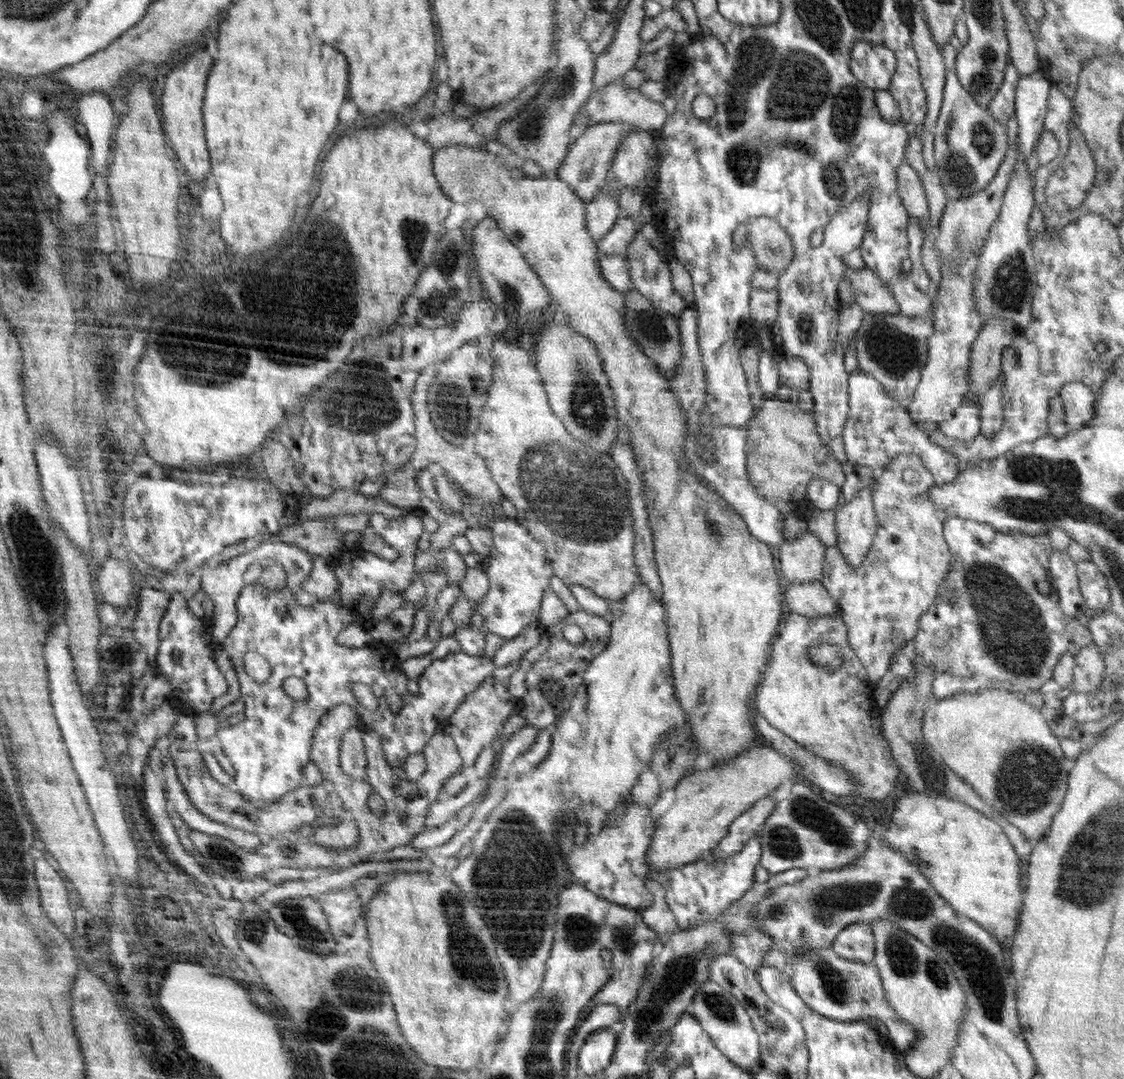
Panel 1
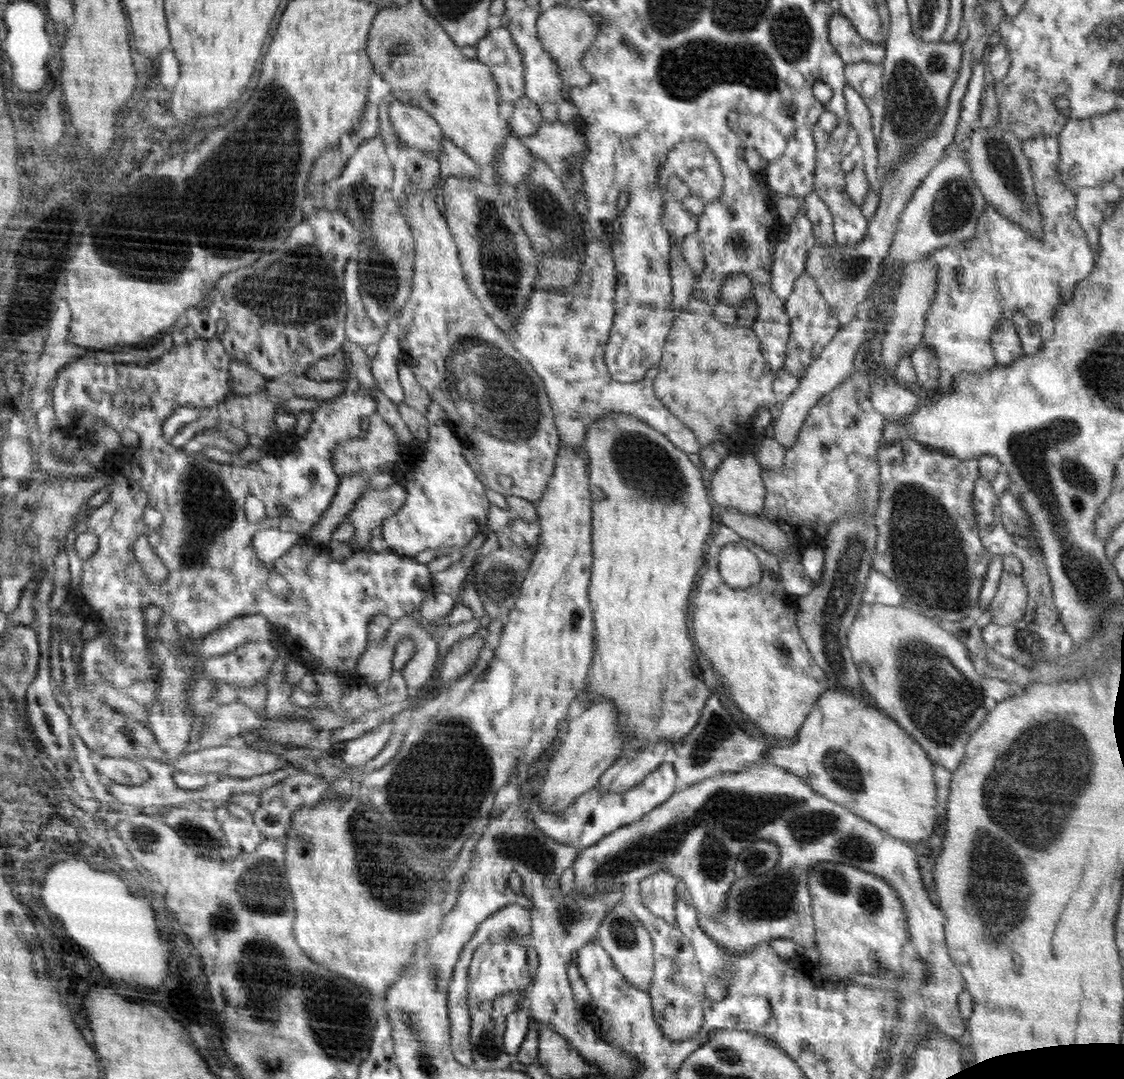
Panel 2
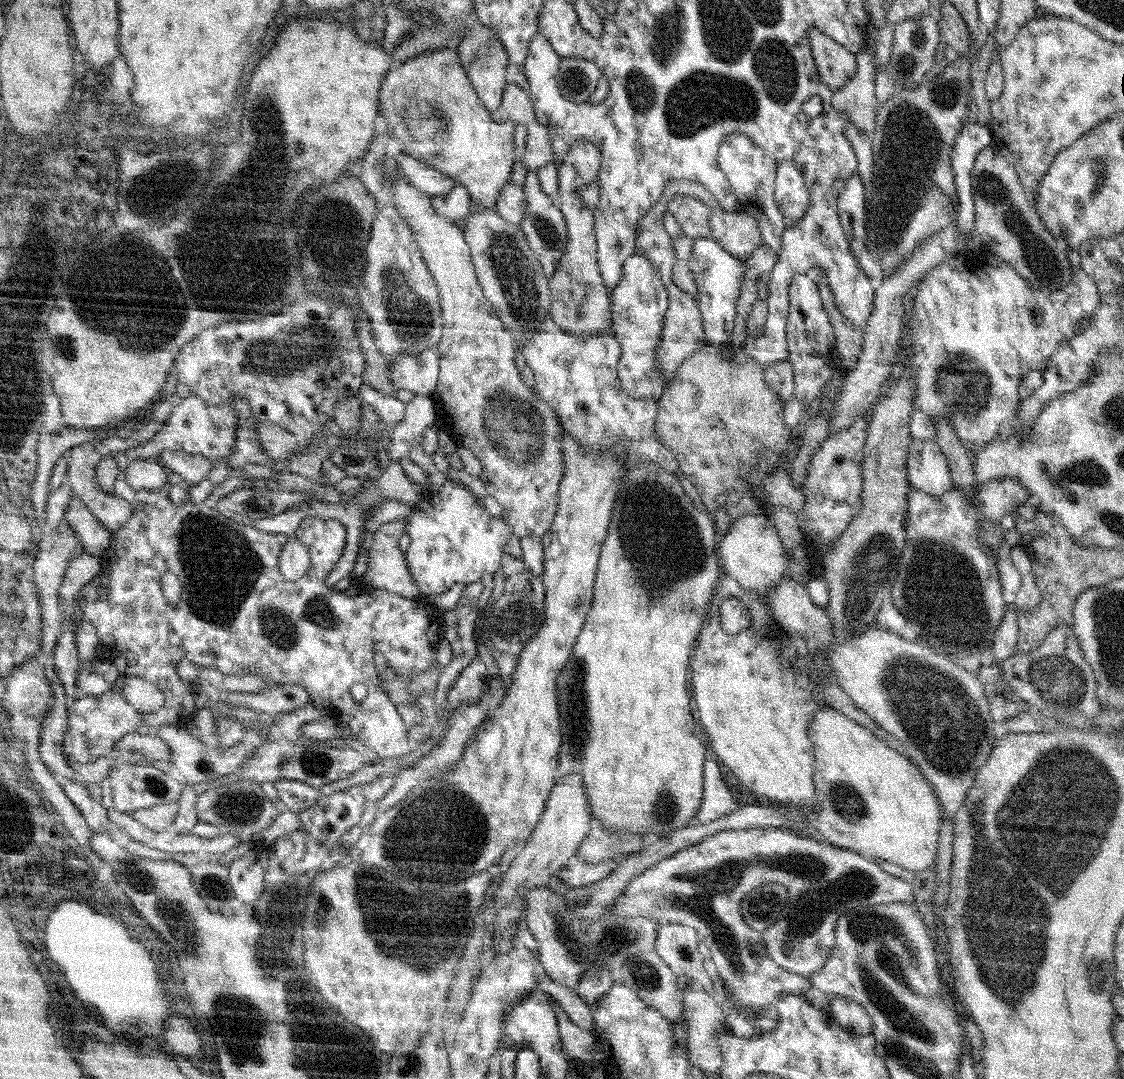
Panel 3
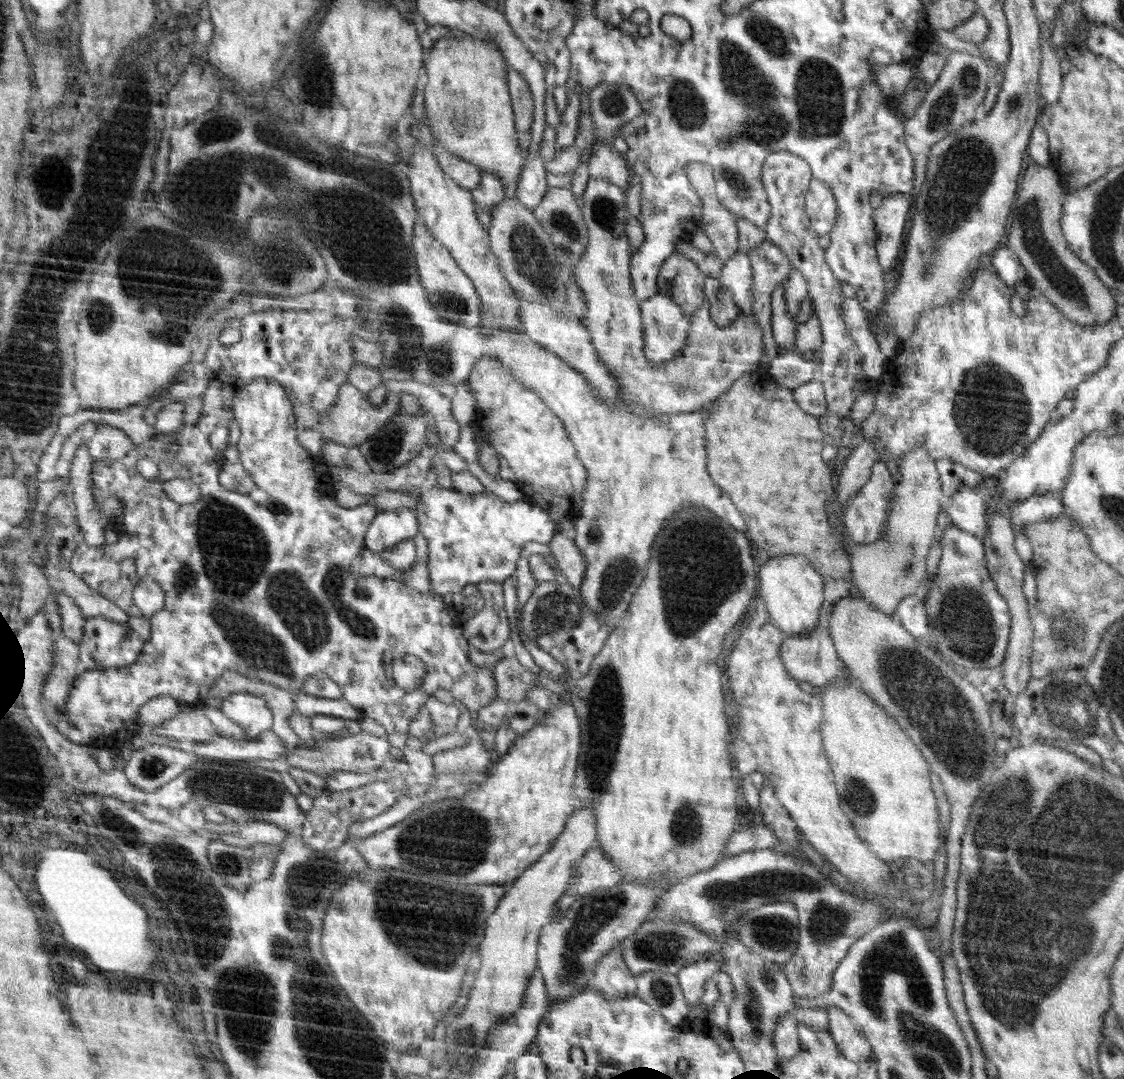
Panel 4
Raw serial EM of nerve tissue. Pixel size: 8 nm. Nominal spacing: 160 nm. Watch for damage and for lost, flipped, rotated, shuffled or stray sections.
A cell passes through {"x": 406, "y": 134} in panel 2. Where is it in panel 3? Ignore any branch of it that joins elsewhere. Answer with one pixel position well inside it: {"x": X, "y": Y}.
{"x": 434, "y": 183}

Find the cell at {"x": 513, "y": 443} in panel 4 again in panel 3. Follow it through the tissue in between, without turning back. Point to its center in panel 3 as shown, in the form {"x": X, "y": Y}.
{"x": 481, "y": 398}

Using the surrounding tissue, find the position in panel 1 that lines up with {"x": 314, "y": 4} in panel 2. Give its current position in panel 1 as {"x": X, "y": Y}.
{"x": 366, "y": 120}

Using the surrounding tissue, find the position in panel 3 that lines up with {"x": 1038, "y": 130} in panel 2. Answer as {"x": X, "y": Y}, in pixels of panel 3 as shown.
{"x": 1037, "y": 164}

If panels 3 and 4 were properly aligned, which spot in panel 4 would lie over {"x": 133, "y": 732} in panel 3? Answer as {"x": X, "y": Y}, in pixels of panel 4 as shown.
{"x": 150, "y": 708}

